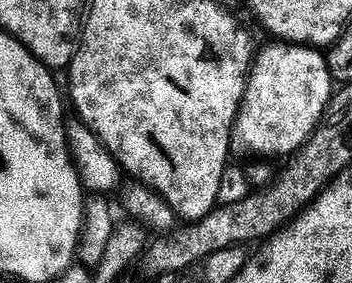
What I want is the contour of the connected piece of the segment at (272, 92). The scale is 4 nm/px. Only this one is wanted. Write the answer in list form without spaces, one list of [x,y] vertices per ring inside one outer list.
[[[270,43],[262,54],[253,58],[246,79],[246,93],[233,136],[246,149],[266,157],[286,159],[302,148],[323,124],[330,101],[330,66],[317,48],[289,43]]]

